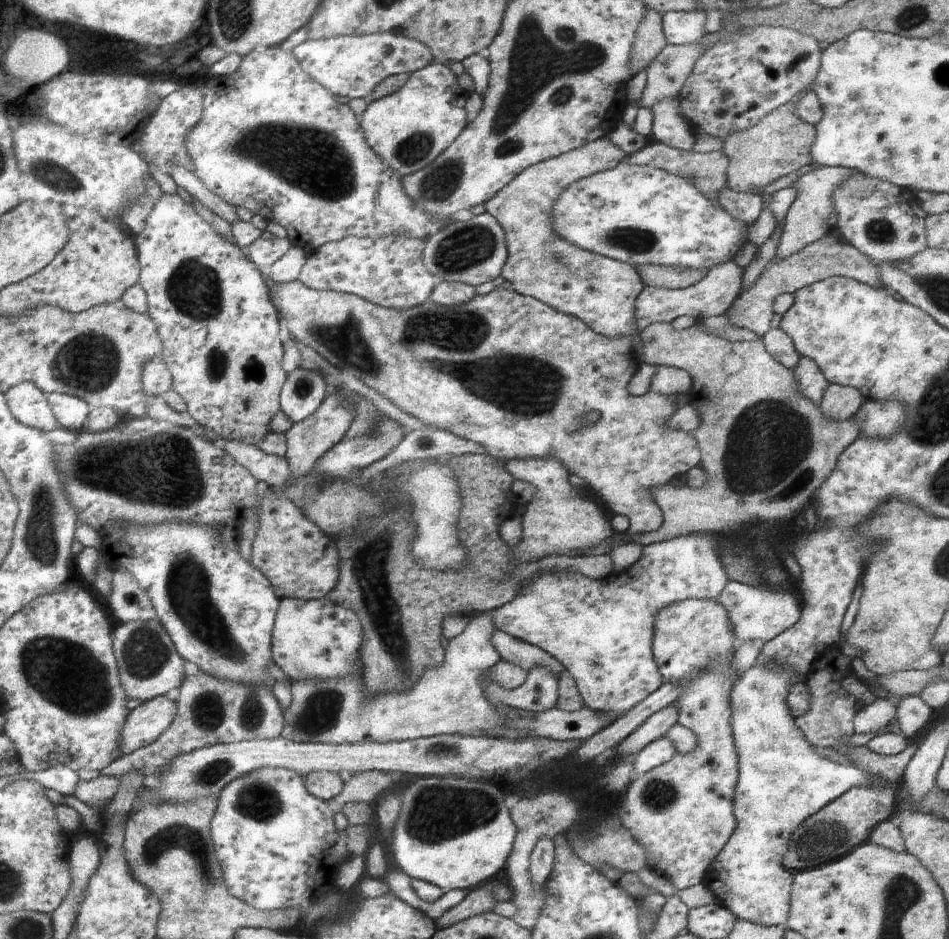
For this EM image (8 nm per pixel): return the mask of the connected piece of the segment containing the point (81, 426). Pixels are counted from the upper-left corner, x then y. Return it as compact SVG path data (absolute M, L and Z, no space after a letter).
M50 393L48 401L63 428L75 433L86 429L92 408L84 399L64 393Z

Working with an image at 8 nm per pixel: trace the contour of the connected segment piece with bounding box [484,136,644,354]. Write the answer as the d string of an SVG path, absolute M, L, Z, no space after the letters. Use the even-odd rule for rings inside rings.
M607 136L599 138L549 161L530 165L484 206L485 212L494 215L505 230L509 258L501 276L510 282L512 291L576 316L598 334L630 337L634 353L640 354L640 333L634 336L634 301L644 286L636 270L630 264L575 247L558 235L553 226L556 202L570 185L594 173L613 169L624 162L626 156Z

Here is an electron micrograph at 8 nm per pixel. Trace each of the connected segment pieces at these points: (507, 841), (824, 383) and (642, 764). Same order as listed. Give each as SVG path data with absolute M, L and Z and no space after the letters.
M438 775L420 777L410 786L402 787L400 812L391 830L388 844L392 858L412 879L420 879L439 886L444 892L453 888L468 890L480 882L494 878L506 864L506 856L513 852L512 842L517 836L517 826L510 820L504 806L502 790L486 779L463 779Z
M800 357L795 369L791 369L797 380L799 390L810 402L816 405L822 400L824 390L830 384L816 362L806 357Z
M660 737L649 742L642 750L635 754L633 762L633 776L640 776L657 766L667 763L677 750L672 739Z

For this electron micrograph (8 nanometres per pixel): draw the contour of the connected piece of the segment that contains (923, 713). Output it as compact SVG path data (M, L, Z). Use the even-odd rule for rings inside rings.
M919 695L904 697L895 716L900 726L900 734L907 739L916 736L930 722L932 713L933 710Z

